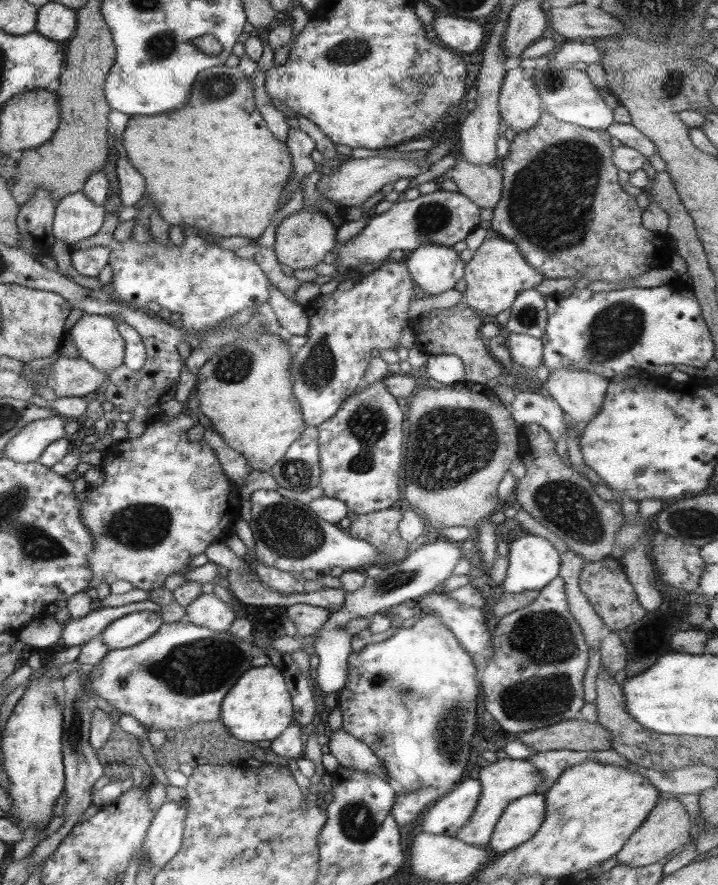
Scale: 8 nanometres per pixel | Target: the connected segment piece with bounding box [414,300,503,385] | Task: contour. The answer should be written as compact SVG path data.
M464 300L449 309L432 309L420 316L418 324L414 324L415 347L428 356L458 356L465 367L465 381L486 385L490 380L497 379L503 368L482 341L482 326L482 321L476 317L476 310L468 306Z

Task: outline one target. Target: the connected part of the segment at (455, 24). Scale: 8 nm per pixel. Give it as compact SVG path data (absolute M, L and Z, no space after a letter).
M439 14L433 17L433 25L444 46L459 54L474 52L484 40L484 30L476 21Z

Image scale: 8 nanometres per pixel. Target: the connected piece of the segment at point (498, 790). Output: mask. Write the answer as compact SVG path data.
M498 759L496 762L483 767L479 771L478 780L482 785L481 797L479 798L478 807L474 811L474 815L470 817L470 821L466 826L458 830L454 835L456 840L466 842L470 846L486 847L490 843L493 830L498 825L498 820L504 815L504 810L511 802L534 794L539 789L545 778L543 774L528 759Z

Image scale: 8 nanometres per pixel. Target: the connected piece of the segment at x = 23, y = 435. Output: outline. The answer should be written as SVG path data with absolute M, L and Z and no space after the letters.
M56 414L29 422L4 447L4 457L18 463L36 462L40 453L44 452L49 444L67 436L64 424L66 424L66 418Z

